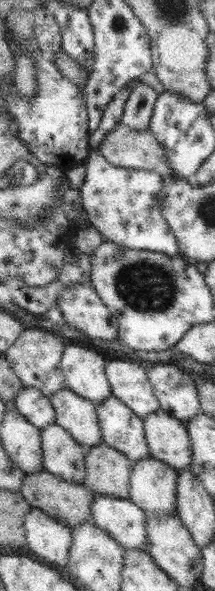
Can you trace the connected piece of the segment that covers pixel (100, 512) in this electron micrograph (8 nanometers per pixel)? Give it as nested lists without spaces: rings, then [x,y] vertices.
[[[97,492],[92,511],[92,522],[99,528],[106,529],[125,550],[145,547],[145,514],[129,498],[117,498]]]

